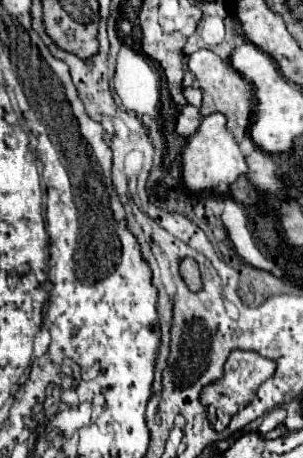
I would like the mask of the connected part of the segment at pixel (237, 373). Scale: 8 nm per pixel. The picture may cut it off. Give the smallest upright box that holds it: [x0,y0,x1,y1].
[199,350,275,426]

